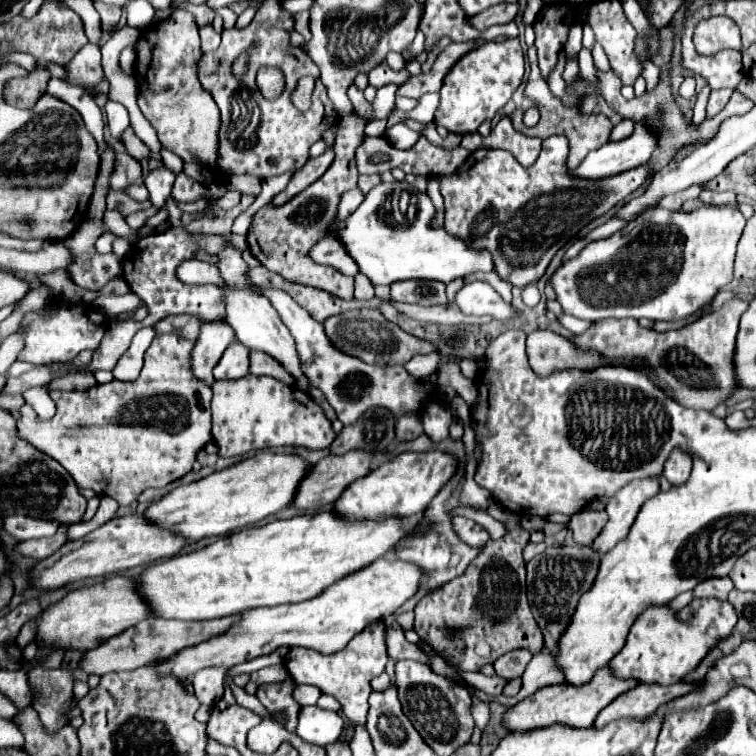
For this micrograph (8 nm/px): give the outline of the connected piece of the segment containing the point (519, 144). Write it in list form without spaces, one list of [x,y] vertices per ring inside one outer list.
[[[503,117],[487,137],[481,137],[477,131],[467,133],[461,141],[463,149],[467,151],[477,151],[477,149],[505,149],[509,151],[521,165],[531,165],[539,151],[541,151],[541,139],[527,137],[523,133],[517,133],[509,121],[509,117]]]

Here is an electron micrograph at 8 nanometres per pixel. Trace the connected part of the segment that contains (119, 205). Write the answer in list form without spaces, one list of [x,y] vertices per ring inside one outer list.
[[[109,191],[109,195],[107,195],[107,209],[117,209],[125,217],[131,215],[131,213],[135,213],[135,211],[147,209],[149,205],[151,205],[149,201],[135,201],[129,195],[119,193],[119,191]]]

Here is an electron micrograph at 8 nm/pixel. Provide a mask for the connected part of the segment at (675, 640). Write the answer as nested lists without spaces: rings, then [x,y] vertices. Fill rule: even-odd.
[[[717,599],[691,601],[689,609],[681,609],[677,613],[667,605],[645,609],[645,613],[641,613],[641,617],[633,623],[625,647],[617,653],[617,657],[613,657],[613,661],[609,661],[609,667],[617,673],[617,677],[633,677],[641,683],[677,683],[699,665],[721,637],[727,637],[733,631],[735,623],[737,615],[733,613],[733,605]]]

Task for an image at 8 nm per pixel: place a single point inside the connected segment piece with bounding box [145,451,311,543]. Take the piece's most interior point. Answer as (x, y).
(254, 488)

